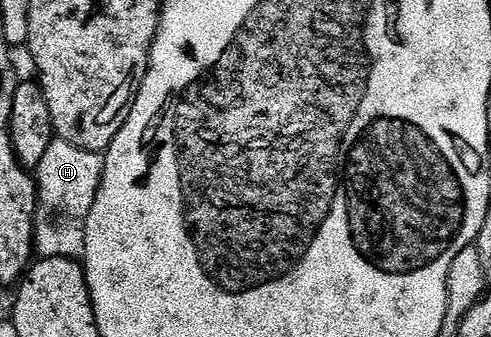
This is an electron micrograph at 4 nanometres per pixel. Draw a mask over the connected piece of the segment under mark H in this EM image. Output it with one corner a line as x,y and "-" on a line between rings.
53,139
50,147
46,147
46,155
42,155
42,163
38,163
38,167
34,170
37,200
34,222
34,253
37,258
83,258
86,218
90,215
90,207
98,195
98,187
103,178
104,153
86,151
82,147
74,147
74,143
66,143
59,139

